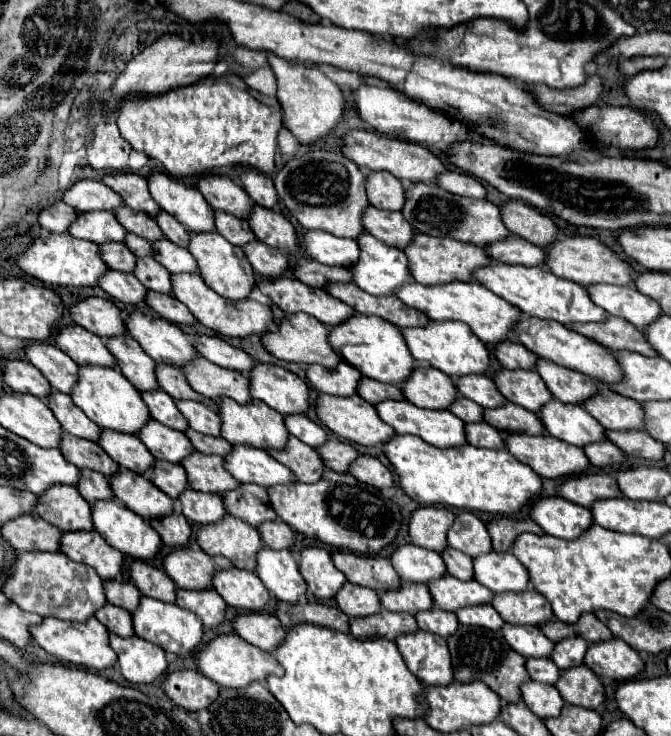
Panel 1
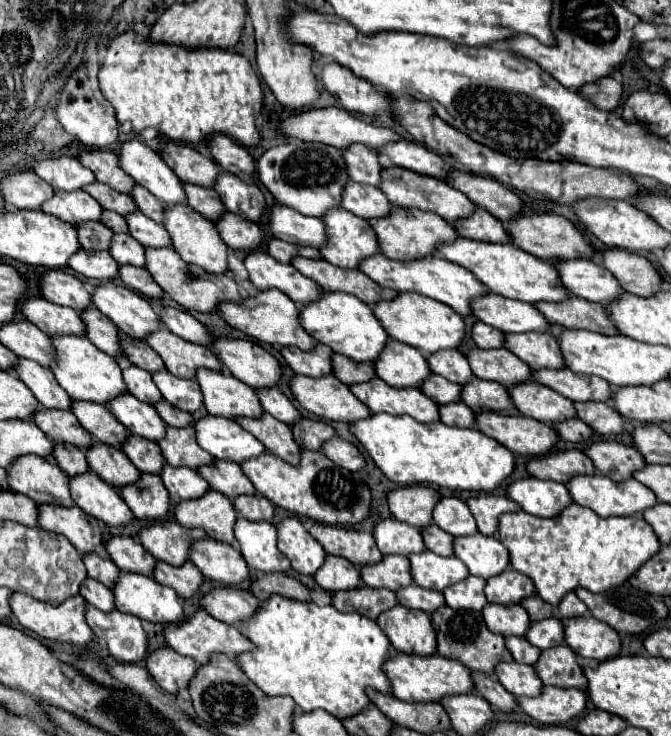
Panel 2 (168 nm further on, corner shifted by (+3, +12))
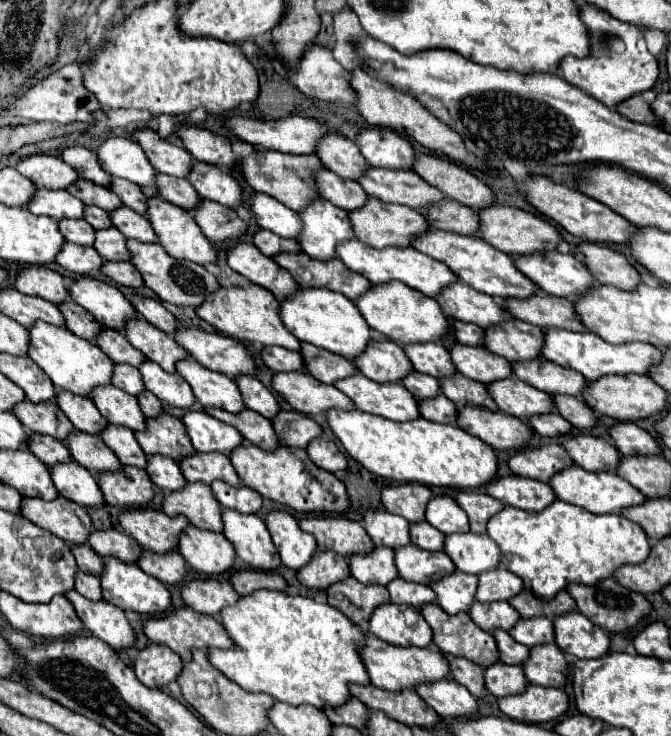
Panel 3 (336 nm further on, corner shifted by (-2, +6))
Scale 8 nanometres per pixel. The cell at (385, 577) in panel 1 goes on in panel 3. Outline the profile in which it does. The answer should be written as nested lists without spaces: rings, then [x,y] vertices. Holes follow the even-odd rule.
[[[307,516],[299,520],[299,526],[315,536],[319,550],[331,550],[341,556],[369,554],[373,550],[373,542],[361,522],[343,516]]]

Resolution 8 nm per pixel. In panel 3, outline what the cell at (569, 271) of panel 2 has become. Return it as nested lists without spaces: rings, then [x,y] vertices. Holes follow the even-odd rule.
[[[539,250],[535,254],[513,256],[513,264],[533,284],[553,296],[575,300],[577,296],[585,294],[593,284],[589,270],[573,254]]]

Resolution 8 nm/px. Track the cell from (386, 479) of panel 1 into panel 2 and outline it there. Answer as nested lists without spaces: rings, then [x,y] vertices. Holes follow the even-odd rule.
[[[334,436],[334,440],[328,440],[324,446],[322,446],[322,452],[338,466],[342,468],[348,468],[352,472],[356,470],[362,470],[366,466],[366,460],[364,456],[360,454],[360,450],[348,442],[348,440],[342,440],[338,436]]]

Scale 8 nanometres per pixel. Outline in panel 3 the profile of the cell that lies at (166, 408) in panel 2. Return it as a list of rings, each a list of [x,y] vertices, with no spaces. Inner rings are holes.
[[[143,390],[141,394],[137,394],[137,400],[139,400],[139,406],[147,418],[153,418],[155,414],[163,412],[159,398],[155,398],[155,394],[151,394],[149,390]]]

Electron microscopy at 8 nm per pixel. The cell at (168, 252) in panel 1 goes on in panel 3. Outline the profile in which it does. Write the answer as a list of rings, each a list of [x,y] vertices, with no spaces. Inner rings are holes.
[[[119,206],[117,210],[109,212],[113,226],[125,236],[125,238],[135,238],[139,242],[157,242],[155,232],[151,230],[151,224],[147,222],[145,216],[139,216],[135,210],[127,206]]]

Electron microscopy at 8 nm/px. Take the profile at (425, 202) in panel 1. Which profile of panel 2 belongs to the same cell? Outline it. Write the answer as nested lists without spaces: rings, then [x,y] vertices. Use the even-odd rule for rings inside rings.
[[[392,166],[392,168],[384,168],[382,170],[382,192],[386,192],[388,200],[398,206],[398,208],[418,208],[418,210],[426,210],[426,212],[436,212],[438,216],[442,216],[446,222],[454,224],[458,220],[464,220],[468,216],[472,216],[478,206],[460,190],[456,190],[454,186],[450,186],[448,182],[442,182],[438,178],[432,176],[424,176],[418,172],[410,172],[406,168],[400,166]]]

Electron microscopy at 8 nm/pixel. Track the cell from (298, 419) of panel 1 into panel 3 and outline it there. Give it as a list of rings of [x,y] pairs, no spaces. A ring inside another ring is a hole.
[[[241,374],[239,378],[235,378],[237,388],[241,392],[241,398],[245,402],[245,406],[249,410],[259,412],[265,418],[273,418],[279,412],[279,404],[273,398],[273,394],[251,374]]]

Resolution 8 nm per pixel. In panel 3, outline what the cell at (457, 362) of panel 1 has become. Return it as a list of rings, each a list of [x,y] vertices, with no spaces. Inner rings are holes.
[[[383,282],[383,284],[373,284],[365,294],[361,294],[355,300],[355,306],[359,308],[361,316],[365,318],[365,322],[385,334],[389,340],[399,342],[399,344],[423,344],[423,342],[439,342],[445,332],[447,332],[447,318],[441,312],[439,304],[425,296],[419,294],[417,290],[409,288],[403,282]]]

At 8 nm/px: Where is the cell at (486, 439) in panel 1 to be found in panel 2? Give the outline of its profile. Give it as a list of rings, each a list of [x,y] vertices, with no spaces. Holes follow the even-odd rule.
[[[464,402],[440,406],[440,420],[446,426],[456,426],[456,428],[472,428],[472,426],[476,426],[476,414]]]

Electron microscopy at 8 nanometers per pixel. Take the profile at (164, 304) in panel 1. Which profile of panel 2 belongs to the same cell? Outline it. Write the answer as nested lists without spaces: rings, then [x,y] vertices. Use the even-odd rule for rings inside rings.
[[[120,266],[120,278],[128,288],[132,288],[132,290],[148,296],[148,298],[162,298],[164,296],[164,290],[152,280],[150,272],[144,268]]]

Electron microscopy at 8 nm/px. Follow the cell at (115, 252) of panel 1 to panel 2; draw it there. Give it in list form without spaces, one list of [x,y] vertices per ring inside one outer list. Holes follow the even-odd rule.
[[[80,224],[78,226],[78,238],[82,240],[84,250],[110,250],[114,232],[106,228],[106,224]]]

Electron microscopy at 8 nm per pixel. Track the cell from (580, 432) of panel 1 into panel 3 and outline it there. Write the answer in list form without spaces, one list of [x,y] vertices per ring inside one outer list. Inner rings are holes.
[[[515,376],[487,384],[487,392],[495,400],[499,410],[503,410],[505,414],[517,416],[521,420],[527,420],[533,414],[555,412],[553,400],[549,394],[543,394],[541,390],[531,388],[529,384],[525,384]]]

